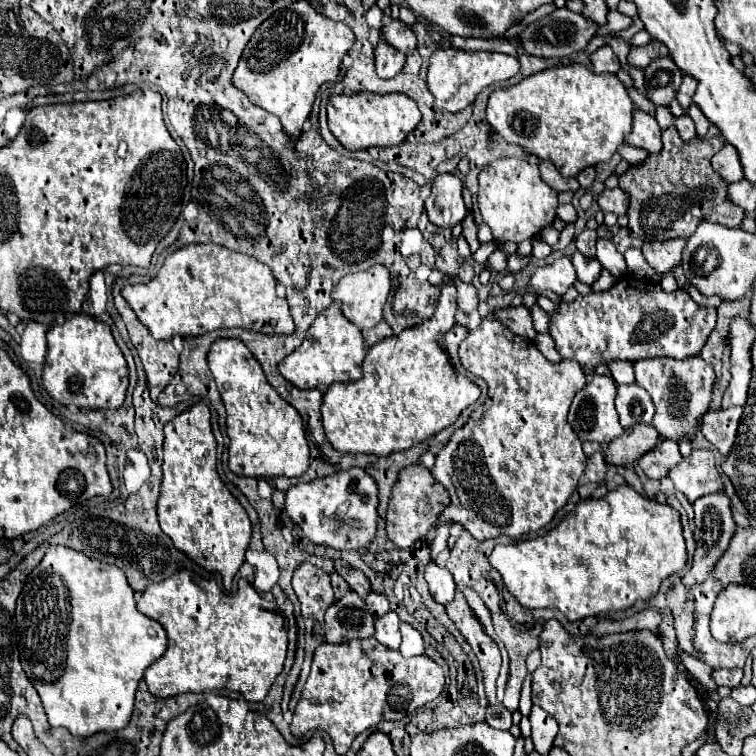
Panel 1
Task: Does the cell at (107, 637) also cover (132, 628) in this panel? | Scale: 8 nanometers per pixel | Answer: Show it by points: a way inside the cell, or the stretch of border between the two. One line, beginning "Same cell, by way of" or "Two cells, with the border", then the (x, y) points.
Same cell, by way of (122, 641)

